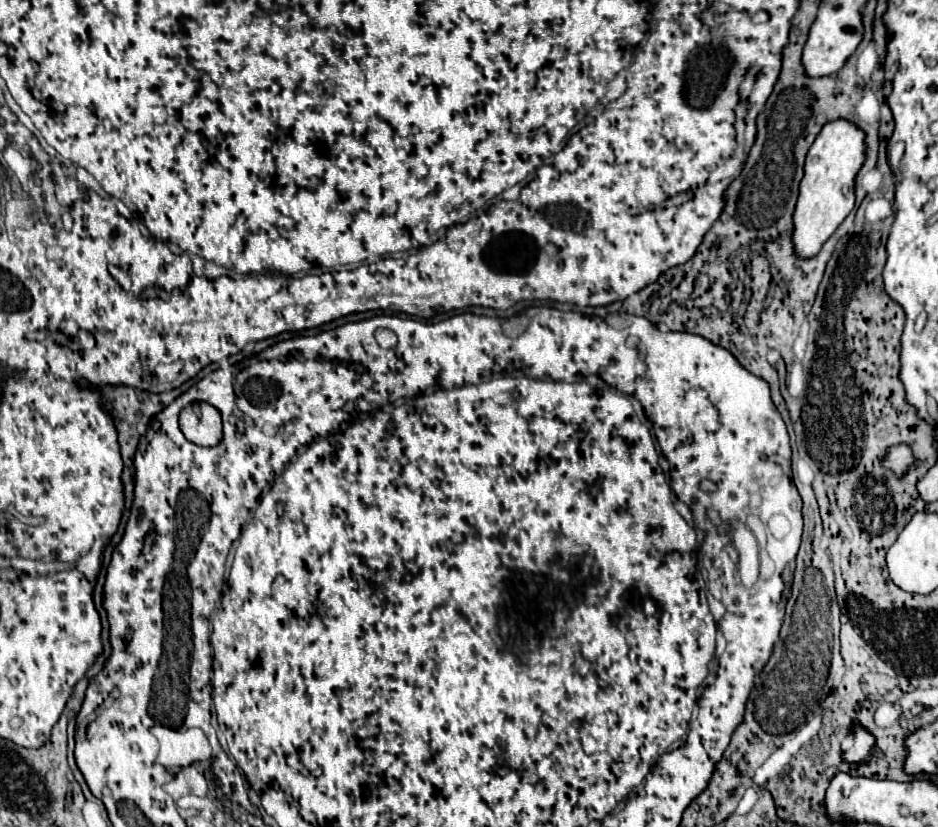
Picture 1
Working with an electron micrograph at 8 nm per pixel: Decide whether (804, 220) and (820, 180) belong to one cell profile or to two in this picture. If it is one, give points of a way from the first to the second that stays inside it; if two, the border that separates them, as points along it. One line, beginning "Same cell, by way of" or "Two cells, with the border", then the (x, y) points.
Same cell, by way of (812, 200)

